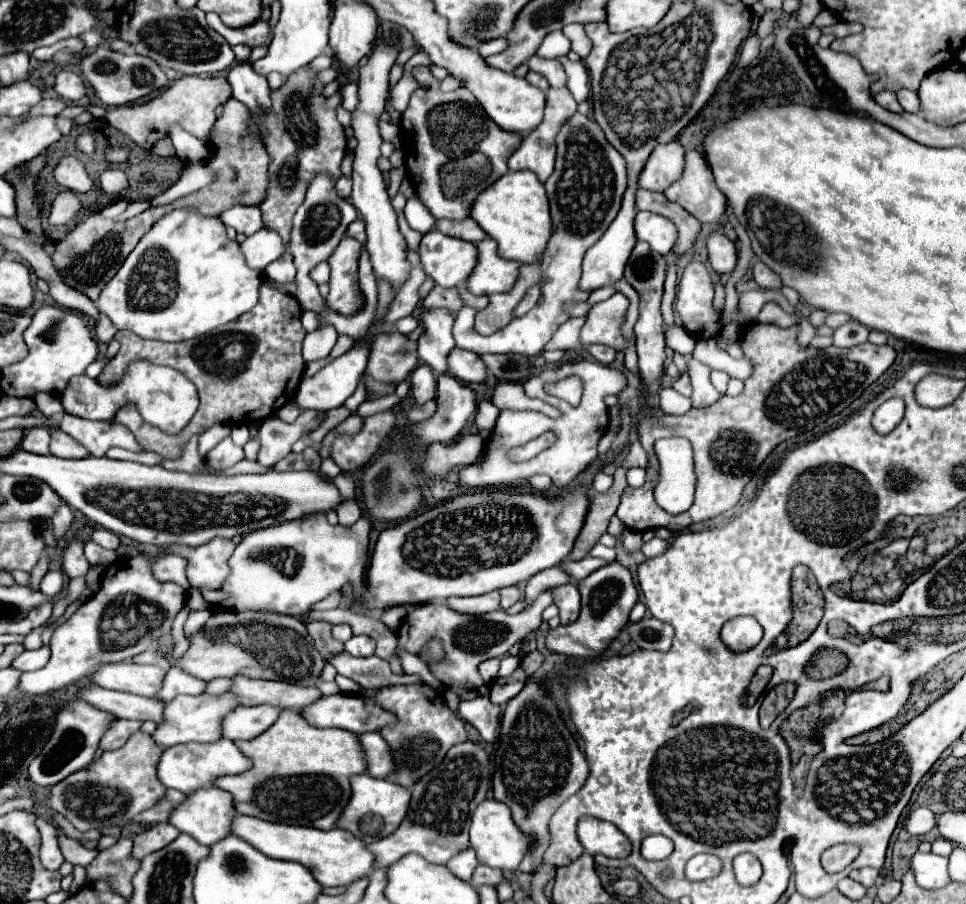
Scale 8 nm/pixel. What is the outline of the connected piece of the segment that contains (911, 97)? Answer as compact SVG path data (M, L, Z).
M900 89L898 93L898 101L902 105L904 111L910 111L910 113L918 113L922 115L922 103L918 101L918 95L914 91L908 91L908 89Z

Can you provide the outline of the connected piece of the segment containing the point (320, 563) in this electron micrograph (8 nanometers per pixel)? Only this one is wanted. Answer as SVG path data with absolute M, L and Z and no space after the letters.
M316 513L242 535L242 541L230 557L232 573L222 585L232 597L220 605L234 611L274 611L302 617L310 605L348 583L352 585L354 597L360 599L364 595L370 529L368 517L360 517L352 527L344 527L330 525L326 515Z

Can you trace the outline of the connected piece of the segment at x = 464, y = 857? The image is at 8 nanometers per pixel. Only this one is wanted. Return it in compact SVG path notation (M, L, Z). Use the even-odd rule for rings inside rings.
M466 849L466 851L458 853L454 859L450 859L446 867L448 867L450 873L454 873L458 879L470 881L470 875L472 875L472 871L474 871L476 865L478 865L478 859L476 859L474 849Z

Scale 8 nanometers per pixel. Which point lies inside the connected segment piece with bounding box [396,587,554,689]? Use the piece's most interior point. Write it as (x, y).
(468, 640)

